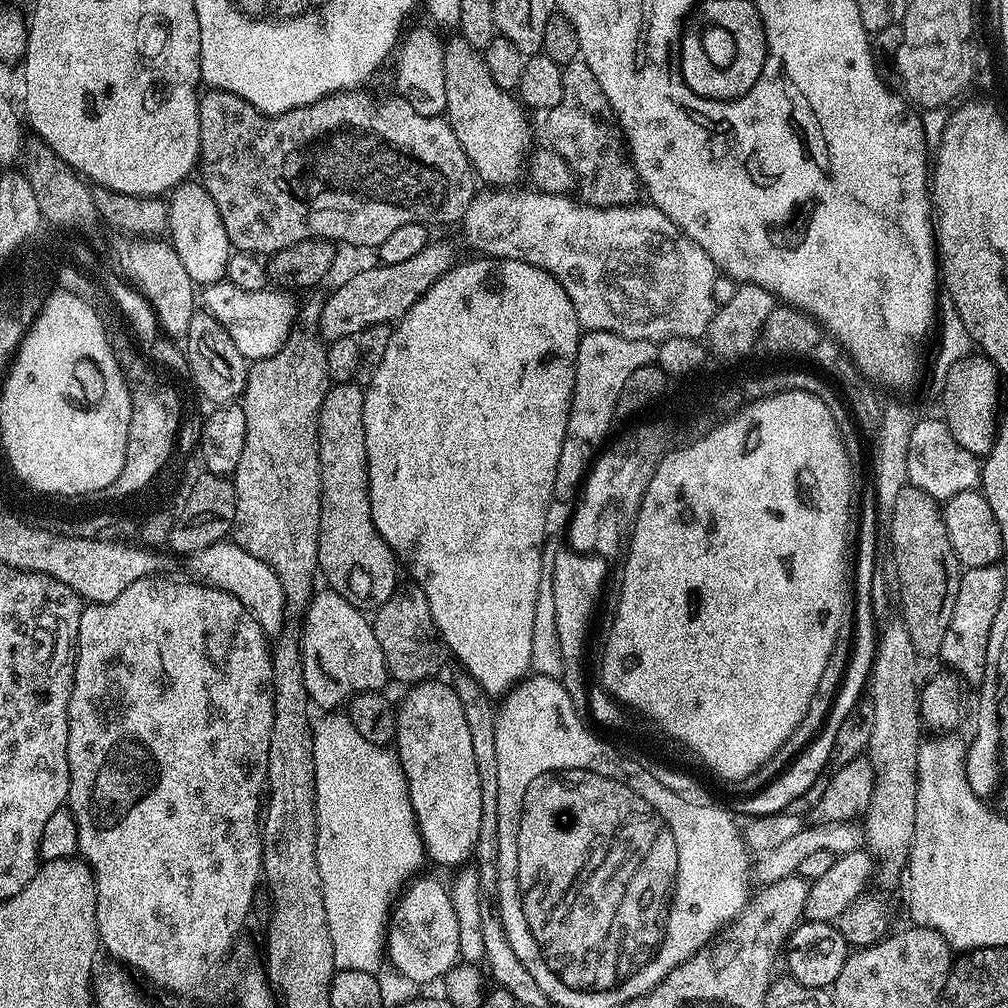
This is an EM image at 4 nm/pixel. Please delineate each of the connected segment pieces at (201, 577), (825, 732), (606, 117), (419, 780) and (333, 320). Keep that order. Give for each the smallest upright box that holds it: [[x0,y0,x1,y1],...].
[[187,542,286,626],[740,492,878,817],[546,58,641,208],[394,678,482,869],[318,239,458,342]]

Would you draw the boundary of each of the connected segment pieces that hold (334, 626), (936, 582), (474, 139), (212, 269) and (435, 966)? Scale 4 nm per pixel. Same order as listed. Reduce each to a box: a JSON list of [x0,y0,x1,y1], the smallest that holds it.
[[300,588,389,712],[888,486,962,658],[442,35,534,190],[166,182,230,286],[386,876,460,984]]

